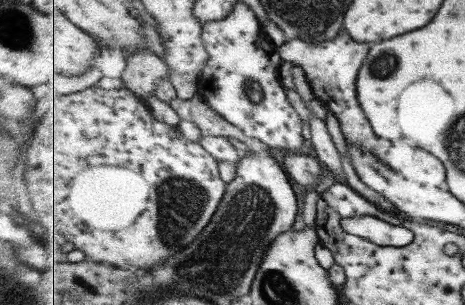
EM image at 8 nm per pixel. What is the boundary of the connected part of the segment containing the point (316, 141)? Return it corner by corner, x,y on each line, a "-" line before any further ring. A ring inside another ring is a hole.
313,115
309,127
311,136
310,147
314,148
318,159
330,169
337,181
347,185
343,162
341,162
341,156
339,156
331,134
327,132
327,124

